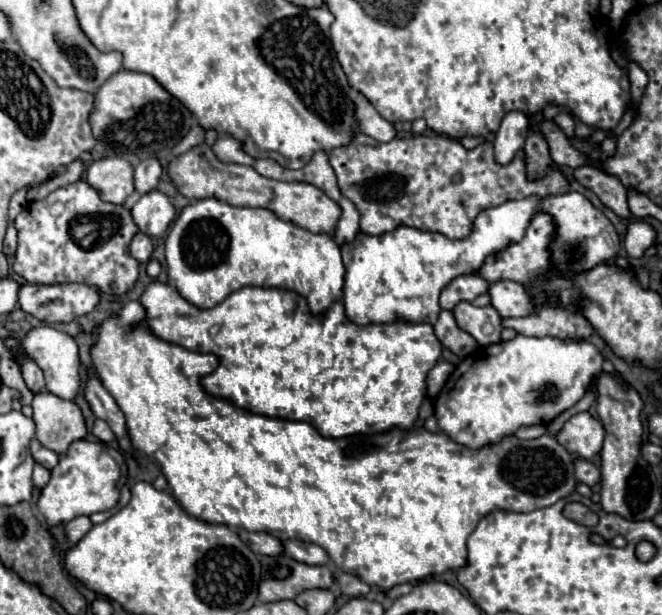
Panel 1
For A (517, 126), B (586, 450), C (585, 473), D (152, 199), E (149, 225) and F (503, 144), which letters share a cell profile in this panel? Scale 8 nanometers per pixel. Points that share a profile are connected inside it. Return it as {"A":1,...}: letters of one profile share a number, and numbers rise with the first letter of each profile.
{"A":1,"B":2,"C":3,"D":4,"E":4,"F":1}

